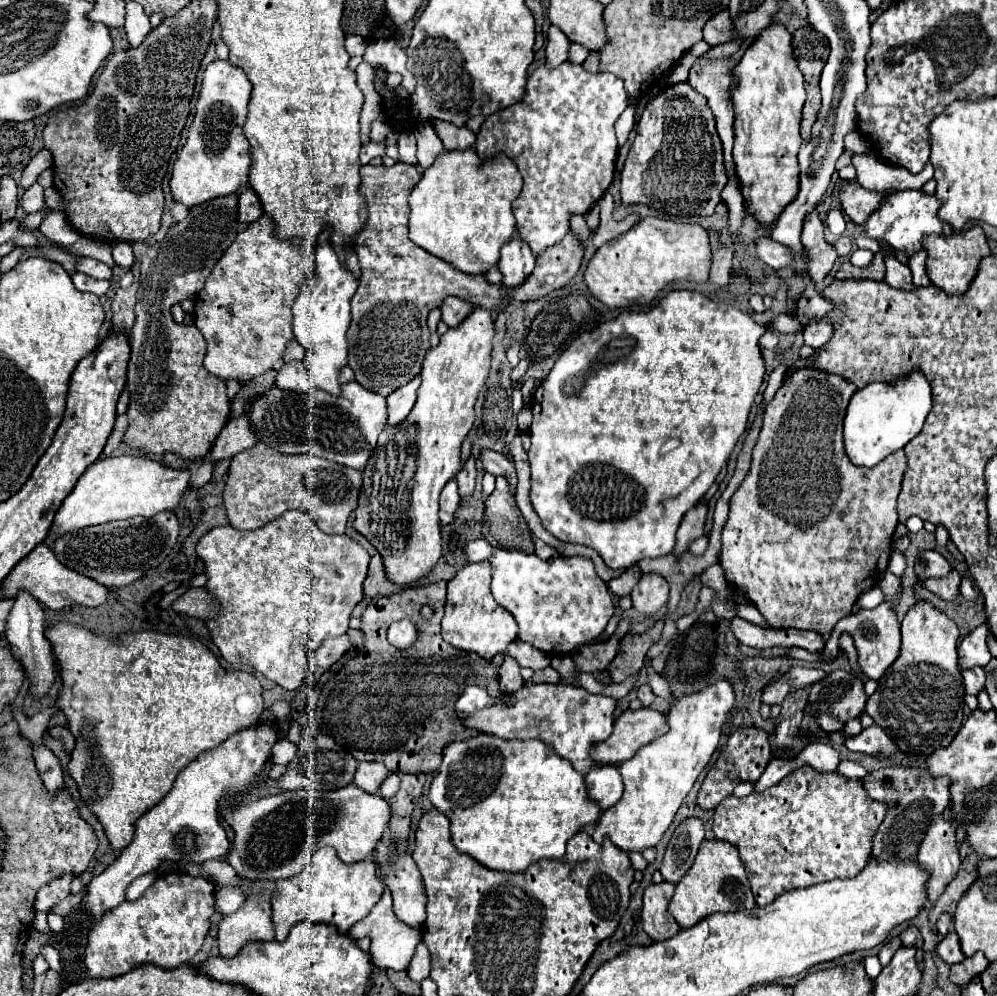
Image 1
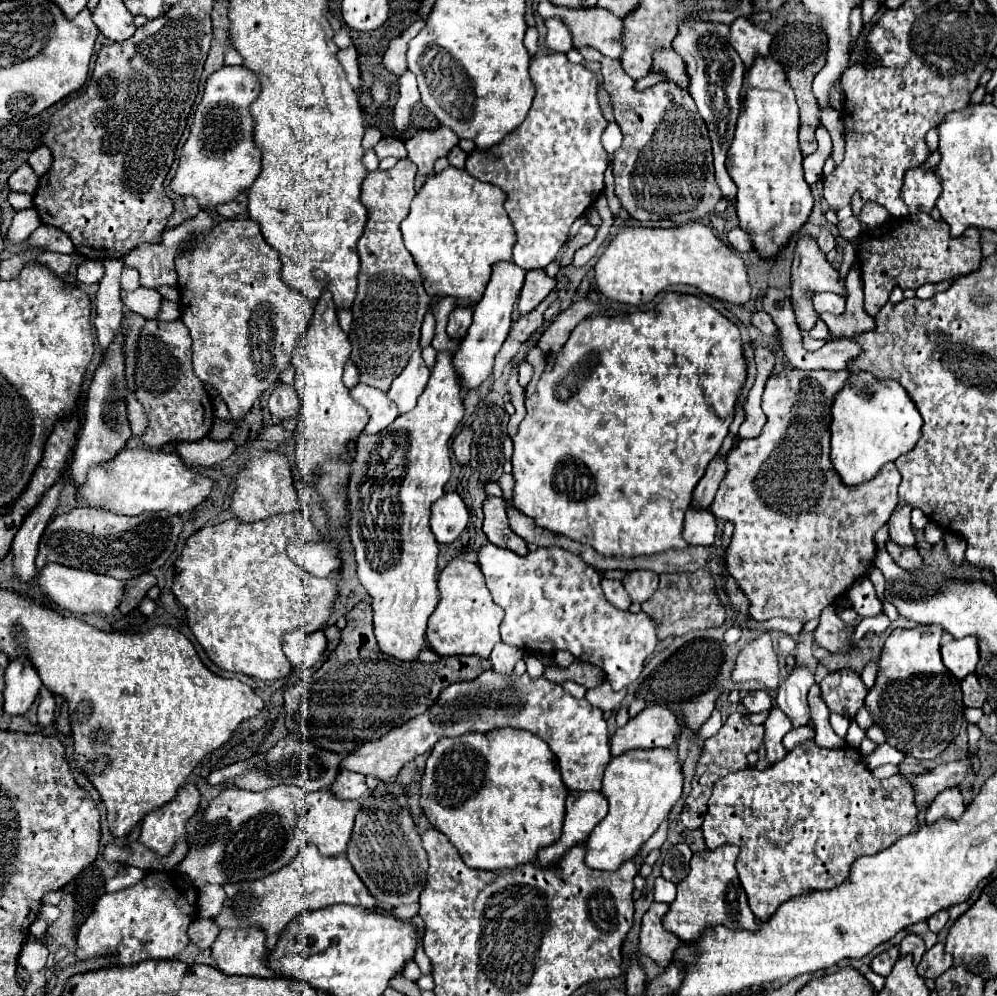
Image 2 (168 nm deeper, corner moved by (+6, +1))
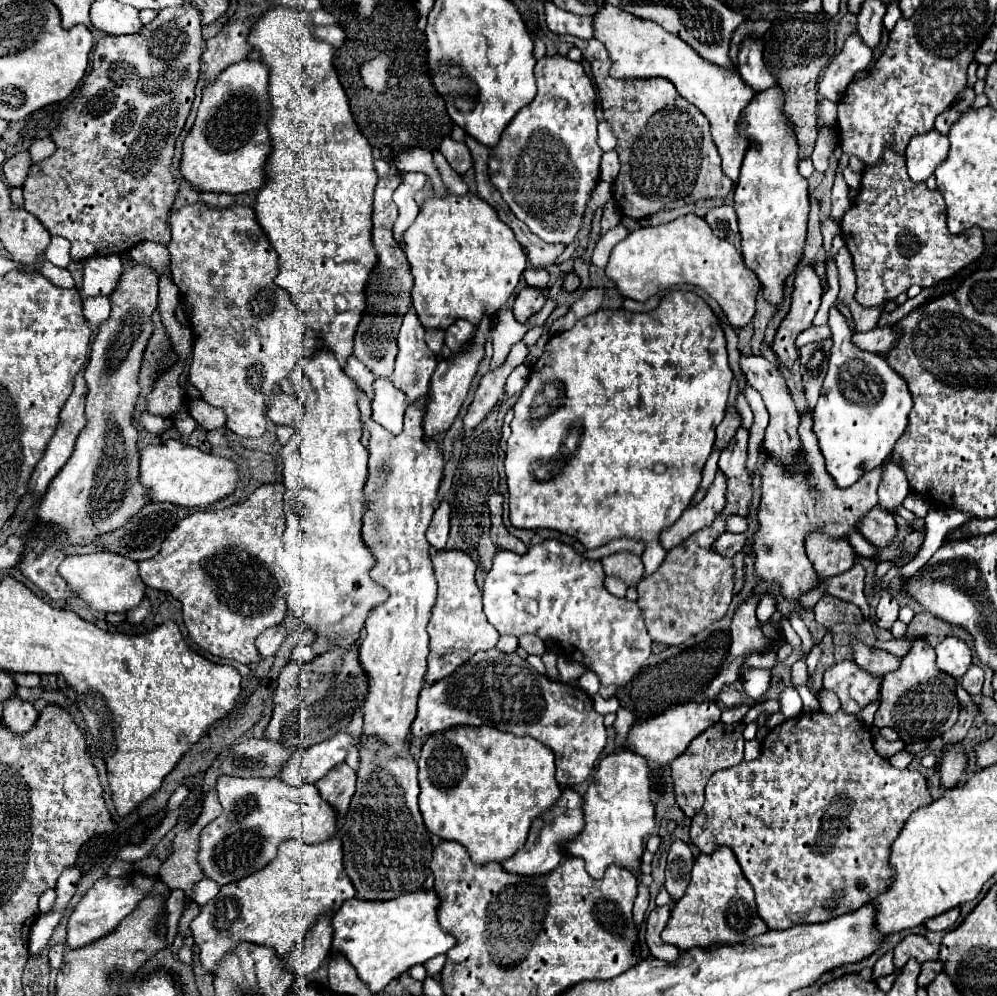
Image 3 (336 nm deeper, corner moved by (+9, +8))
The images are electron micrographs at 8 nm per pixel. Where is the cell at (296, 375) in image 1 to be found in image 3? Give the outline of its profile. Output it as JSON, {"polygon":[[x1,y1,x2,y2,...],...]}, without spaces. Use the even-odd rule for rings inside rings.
{"polygon":[[276,392,268,402,268,418,274,424,292,426,294,418,298,418,298,414,302,414,302,404,292,394]]}

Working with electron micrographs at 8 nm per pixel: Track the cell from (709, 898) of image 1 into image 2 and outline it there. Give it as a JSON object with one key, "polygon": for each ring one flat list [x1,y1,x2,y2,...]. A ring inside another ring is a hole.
{"polygon":[[723,845,715,851,703,851,693,861,693,869,683,879,683,883,677,885,677,899,671,903,667,915,665,915,665,931,679,937,683,943,695,943,705,929,725,925,727,929,747,929,757,931,759,923,755,915,749,909,745,889,739,881,735,859,739,849,735,845]]}

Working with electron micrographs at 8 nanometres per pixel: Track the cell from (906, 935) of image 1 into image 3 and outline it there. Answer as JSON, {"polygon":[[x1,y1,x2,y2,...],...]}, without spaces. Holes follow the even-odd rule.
{"polygon":[[908,934,896,948,894,948,894,962,896,968,900,970,908,958,916,958,918,962,930,960,930,958,938,958,938,952,934,950,934,946,920,934]]}

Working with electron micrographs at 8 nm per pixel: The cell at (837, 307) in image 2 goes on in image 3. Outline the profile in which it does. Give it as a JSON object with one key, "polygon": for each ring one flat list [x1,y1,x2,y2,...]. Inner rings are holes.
{"polygon":[[836,306,830,308,830,330,834,346,818,404,812,410,814,434,826,458,826,470,838,488,848,488,864,472,876,468,892,454,894,444,908,428,908,414,914,400,906,380,880,354,858,350,850,342,852,328]]}

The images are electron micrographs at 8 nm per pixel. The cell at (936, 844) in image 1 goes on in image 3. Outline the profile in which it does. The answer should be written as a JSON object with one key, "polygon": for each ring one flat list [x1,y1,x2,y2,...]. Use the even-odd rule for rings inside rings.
{"polygon":[[948,746,942,752,942,762,940,762,940,788,944,792,954,790,956,782,962,778,962,772,966,768,968,756,962,752,962,746]]}

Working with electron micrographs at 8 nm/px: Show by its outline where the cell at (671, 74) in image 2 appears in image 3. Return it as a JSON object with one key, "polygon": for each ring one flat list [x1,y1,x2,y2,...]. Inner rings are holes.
{"polygon":[[610,4,592,16,594,38,602,42,612,58,610,76,614,78,668,78,680,92,682,98,692,102,710,120,712,136,722,156,722,170,732,180,738,182,740,164,748,148,748,140,736,136,736,124,742,108,752,100,754,90,738,78,738,72,722,70,704,58,700,58,686,42,678,36,662,30,656,22,634,18]]}

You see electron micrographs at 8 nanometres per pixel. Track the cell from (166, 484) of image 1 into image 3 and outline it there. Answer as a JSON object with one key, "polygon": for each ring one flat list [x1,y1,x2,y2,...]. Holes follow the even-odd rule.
{"polygon":[[168,440,164,444,140,450,140,484,146,488,150,502,170,502,176,506,206,506,234,492,238,474,236,464,228,458,206,454,198,448]]}

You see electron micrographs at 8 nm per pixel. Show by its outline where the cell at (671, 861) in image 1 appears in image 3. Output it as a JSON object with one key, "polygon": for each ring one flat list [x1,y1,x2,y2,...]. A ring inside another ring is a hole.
{"polygon":[[674,840,668,852,668,864,666,864,666,890,674,900,678,900,684,892,686,886,690,884,690,870,692,870,694,856,688,848,686,842]]}

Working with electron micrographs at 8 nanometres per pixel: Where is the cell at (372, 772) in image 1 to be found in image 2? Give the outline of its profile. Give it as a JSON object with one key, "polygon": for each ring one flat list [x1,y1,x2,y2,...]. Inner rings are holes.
{"polygon":[[341,771,339,777,335,777,331,791,337,799,359,799,367,791,365,775,353,771]]}

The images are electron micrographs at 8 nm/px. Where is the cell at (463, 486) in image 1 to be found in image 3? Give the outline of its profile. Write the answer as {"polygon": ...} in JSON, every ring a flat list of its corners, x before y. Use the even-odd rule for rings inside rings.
{"polygon":[[510,360,510,362,508,362,508,368,506,368,506,364,504,364,500,370,488,372,488,374,482,378,482,382,480,382,480,386,478,386,478,390,476,390,474,402,470,404,468,414,464,416,464,432,474,430,474,428,486,418,486,414,492,410,492,406,500,400,504,382,506,382,508,374,510,374,516,366,518,366,518,362,516,362,516,360]]}

